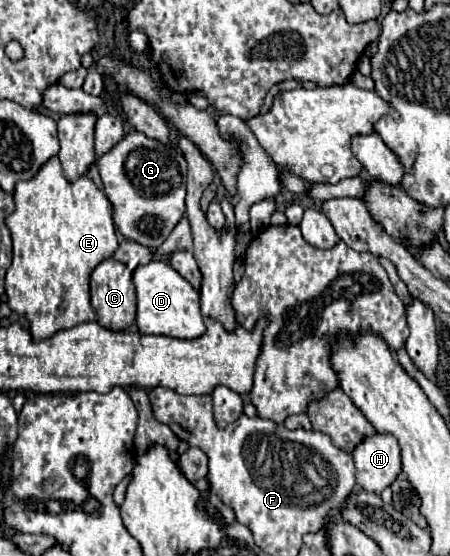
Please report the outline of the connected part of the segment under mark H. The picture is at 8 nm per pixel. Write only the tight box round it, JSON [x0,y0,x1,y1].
[354,434,400,494]

